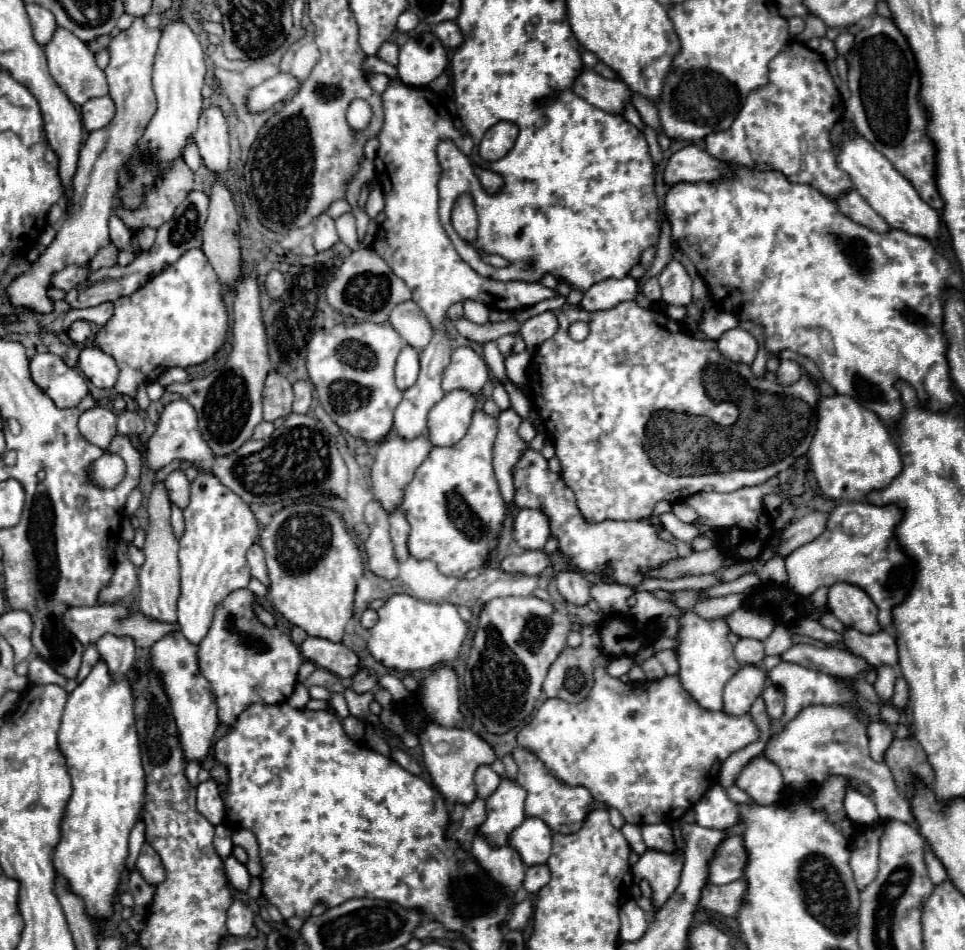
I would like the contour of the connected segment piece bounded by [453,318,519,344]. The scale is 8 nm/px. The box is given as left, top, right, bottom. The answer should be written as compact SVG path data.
M461 318L461 320L453 320L453 324L459 330L459 334L463 334L465 338L471 338L473 342L479 342L479 344L497 340L499 336L517 332L517 328L519 328L519 322L515 318L505 320L505 322L489 322L489 324L483 324L483 326Z

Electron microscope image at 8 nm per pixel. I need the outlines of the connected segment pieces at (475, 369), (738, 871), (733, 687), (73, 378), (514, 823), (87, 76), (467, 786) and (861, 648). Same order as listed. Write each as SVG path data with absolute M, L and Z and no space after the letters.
M461 346L451 354L451 362L443 374L443 390L467 390L473 396L481 394L489 370L479 352L471 346Z
M733 830L719 846L709 866L711 884L729 884L743 878L747 866L747 850L743 844L743 830Z
M741 666L723 692L723 712L731 716L747 714L753 700L765 688L765 672L757 666Z
M51 352L35 354L29 368L35 384L45 390L57 408L75 408L89 392L85 378Z
M501 780L499 788L485 800L487 818L479 826L479 834L485 834L493 846L505 846L507 836L521 826L525 816L525 796L527 792L515 780Z
M57 28L53 34L53 40L45 46L45 56L49 62L49 72L53 76L53 80L57 82L57 86L67 94L67 98L75 104L81 106L91 98L97 96L107 96L109 88L107 88L107 78L103 74L101 68L97 68L95 64L95 56L93 52L87 48L85 42L81 42L75 34L71 34L65 28Z
M431 722L419 734L419 742L423 748L425 768L433 780L435 788L439 790L439 794L445 798L445 802L449 806L473 802L477 798L475 782L473 782L475 768L481 764L493 764L493 760L497 758L495 750L469 728L445 728L435 722Z
M845 628L843 632L843 646L865 658L871 666L895 666L897 664L897 642L895 636L881 630L877 634L863 634L853 628Z

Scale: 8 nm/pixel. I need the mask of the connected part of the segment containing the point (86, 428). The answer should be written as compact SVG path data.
M95 406L81 414L79 430L91 444L107 450L109 442L117 434L117 414L111 408Z

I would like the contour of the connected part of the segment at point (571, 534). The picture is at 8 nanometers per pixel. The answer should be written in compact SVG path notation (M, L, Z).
M527 448L517 464L513 466L513 484L515 484L515 504L517 508L535 508L545 512L551 528L551 536L559 542L559 552L567 558L569 566L581 572L595 572L603 576L607 584L641 584L641 570L645 566L661 566L669 558L677 558L677 550L671 542L659 536L661 526L647 520L639 522L617 522L605 520L599 524L589 524L581 516L575 494L567 488L559 474L553 474L547 466L547 460L541 452Z

